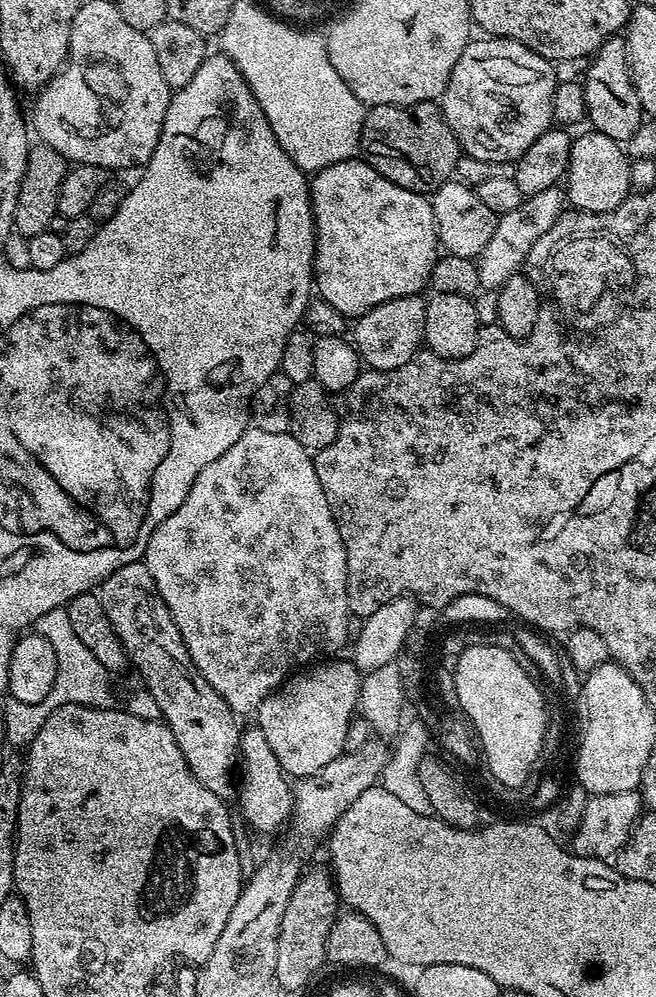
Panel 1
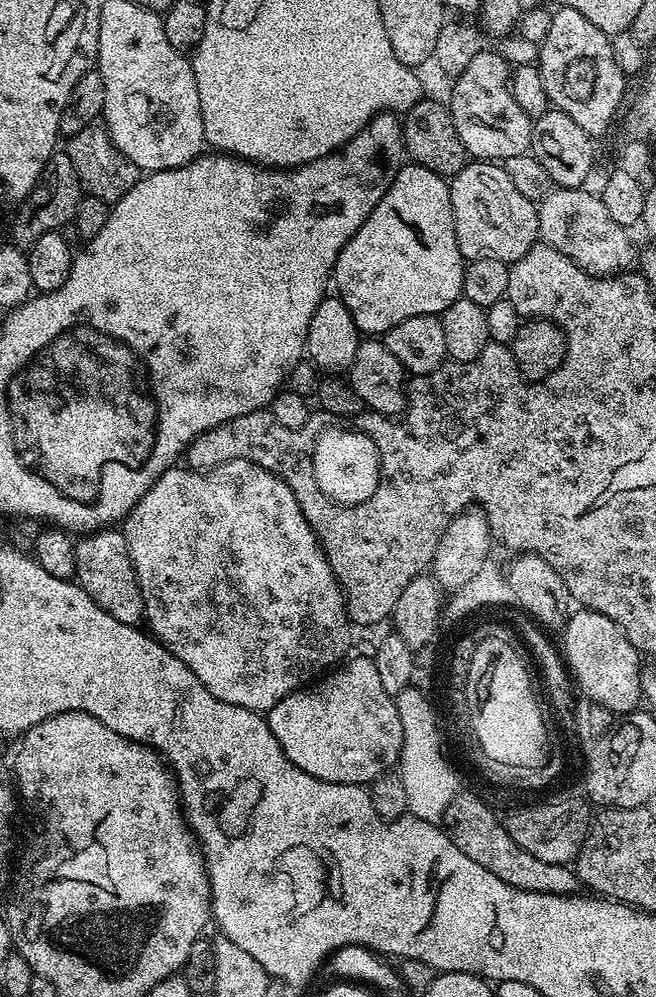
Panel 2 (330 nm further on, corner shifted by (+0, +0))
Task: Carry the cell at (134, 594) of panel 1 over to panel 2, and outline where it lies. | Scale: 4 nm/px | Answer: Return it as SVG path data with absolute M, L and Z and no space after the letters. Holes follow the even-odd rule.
M109 526L98 532L89 532L75 541L75 548L75 583L86 590L86 594L90 594L90 598L106 610L106 614L118 618L118 622L139 625L144 620L142 590L138 586L134 562L130 558L123 531Z

